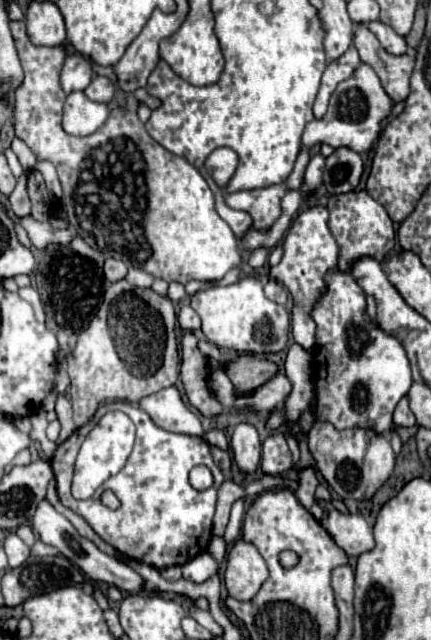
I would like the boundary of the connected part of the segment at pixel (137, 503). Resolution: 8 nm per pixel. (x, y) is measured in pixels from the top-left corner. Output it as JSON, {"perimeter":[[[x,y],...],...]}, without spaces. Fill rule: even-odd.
{"perimeter":[[[130,402],[102,404],[86,426],[78,428],[66,442],[58,446],[52,458],[52,470],[58,482],[60,502],[66,508],[80,514],[100,538],[104,538],[108,544],[112,544],[118,552],[126,554],[128,558],[140,560],[148,566],[166,568],[166,566],[174,566],[178,556],[178,564],[184,564],[186,560],[192,560],[194,556],[204,552],[212,538],[210,530],[216,508],[216,492],[224,476],[212,460],[210,444],[202,438],[168,432],[156,426],[152,418],[136,404]],[[106,410],[122,410],[124,414],[130,416],[130,420],[136,426],[136,444],[132,448],[132,454],[128,456],[126,466],[116,476],[108,478],[108,482],[104,482],[104,486],[100,486],[100,490],[96,490],[92,498],[74,500],[70,494],[70,484],[72,484],[76,454],[86,434],[94,428],[94,424],[102,418],[102,412]],[[198,464],[210,466],[214,474],[214,484],[208,490],[196,490],[188,482],[188,472]],[[104,490],[112,490],[116,496],[122,496],[122,506],[118,510],[108,510],[106,506],[102,506],[100,494]]]}

